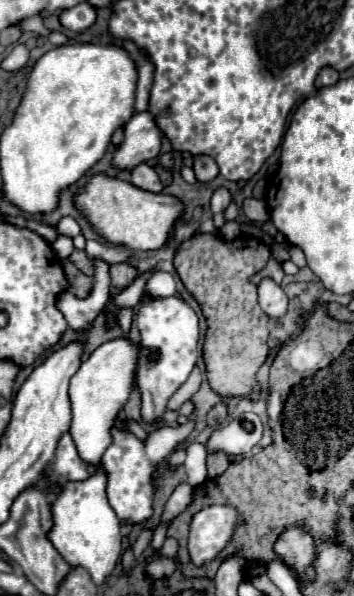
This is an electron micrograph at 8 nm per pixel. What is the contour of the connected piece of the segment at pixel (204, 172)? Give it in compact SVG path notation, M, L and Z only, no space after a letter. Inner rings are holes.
M196 155L194 157L194 173L198 181L212 181L218 175L218 165L208 155Z

